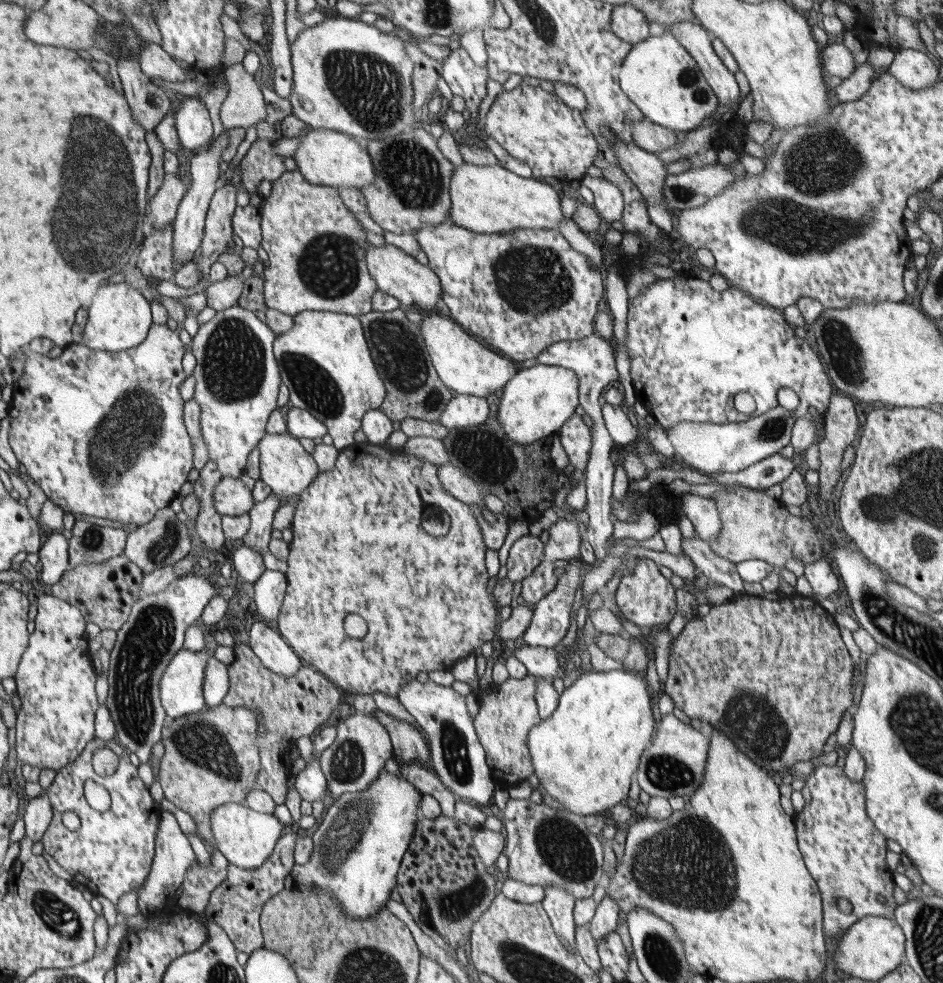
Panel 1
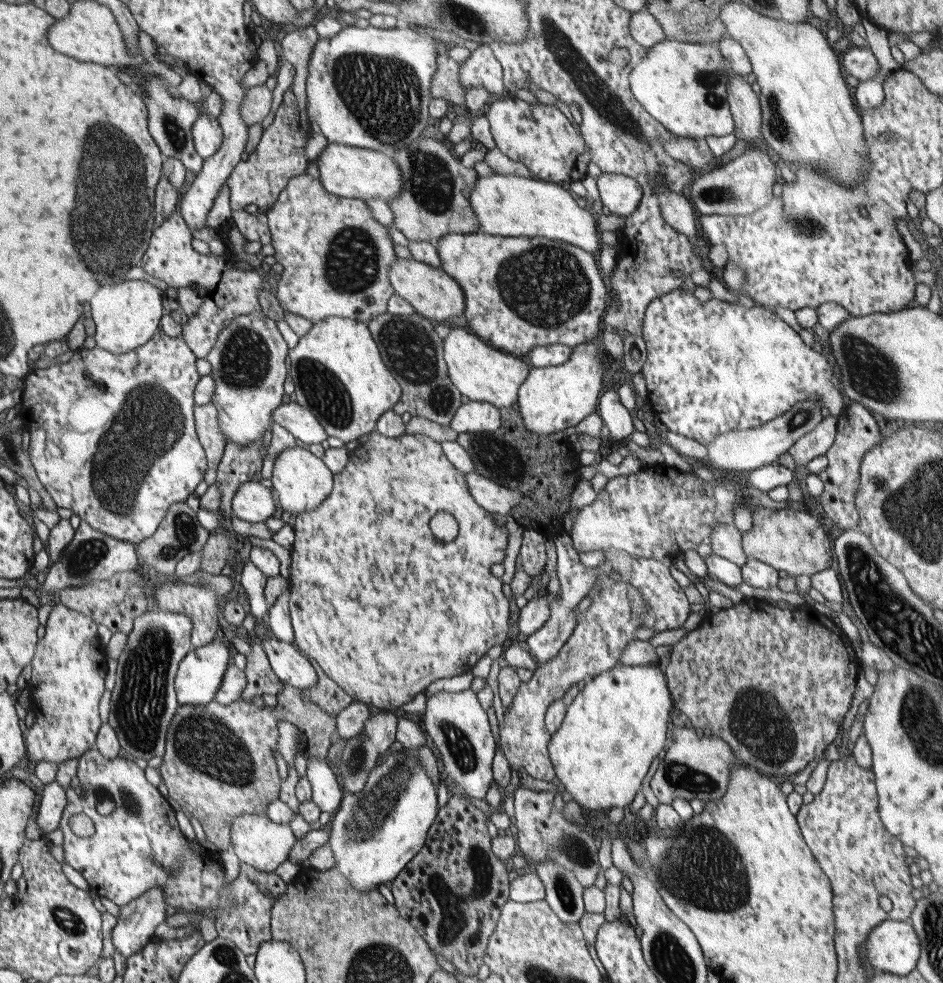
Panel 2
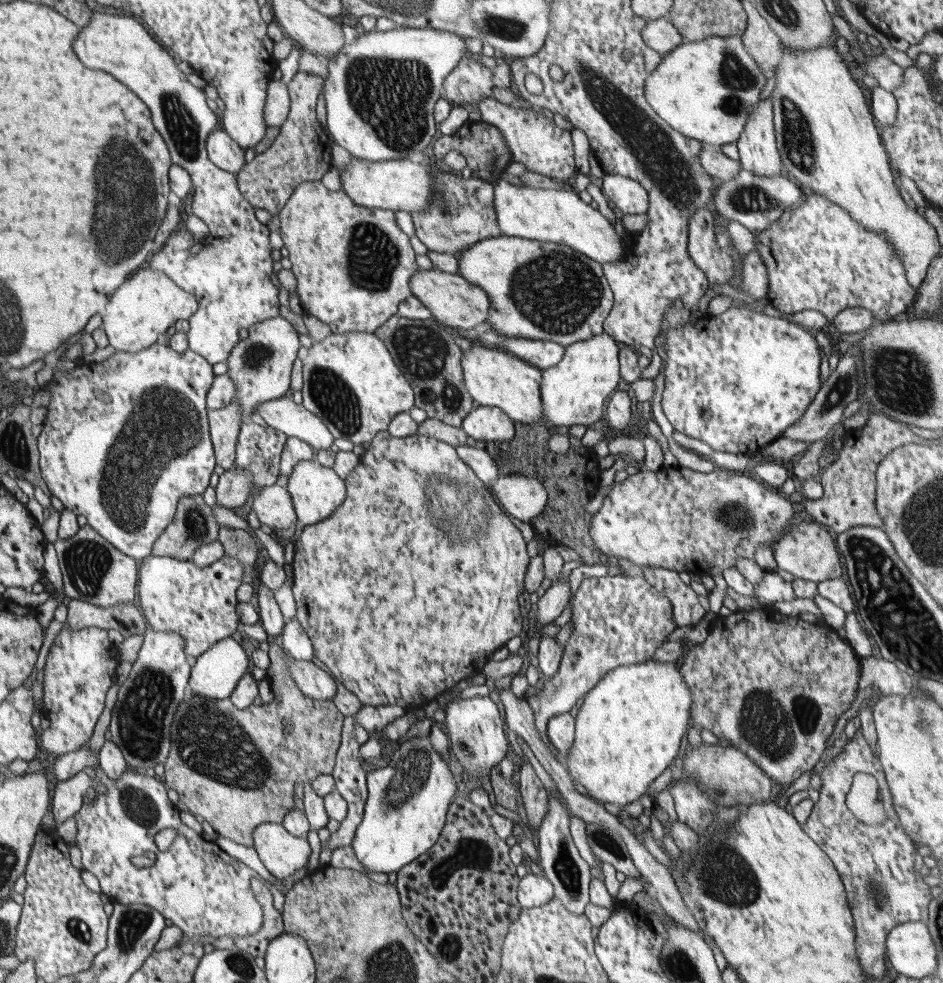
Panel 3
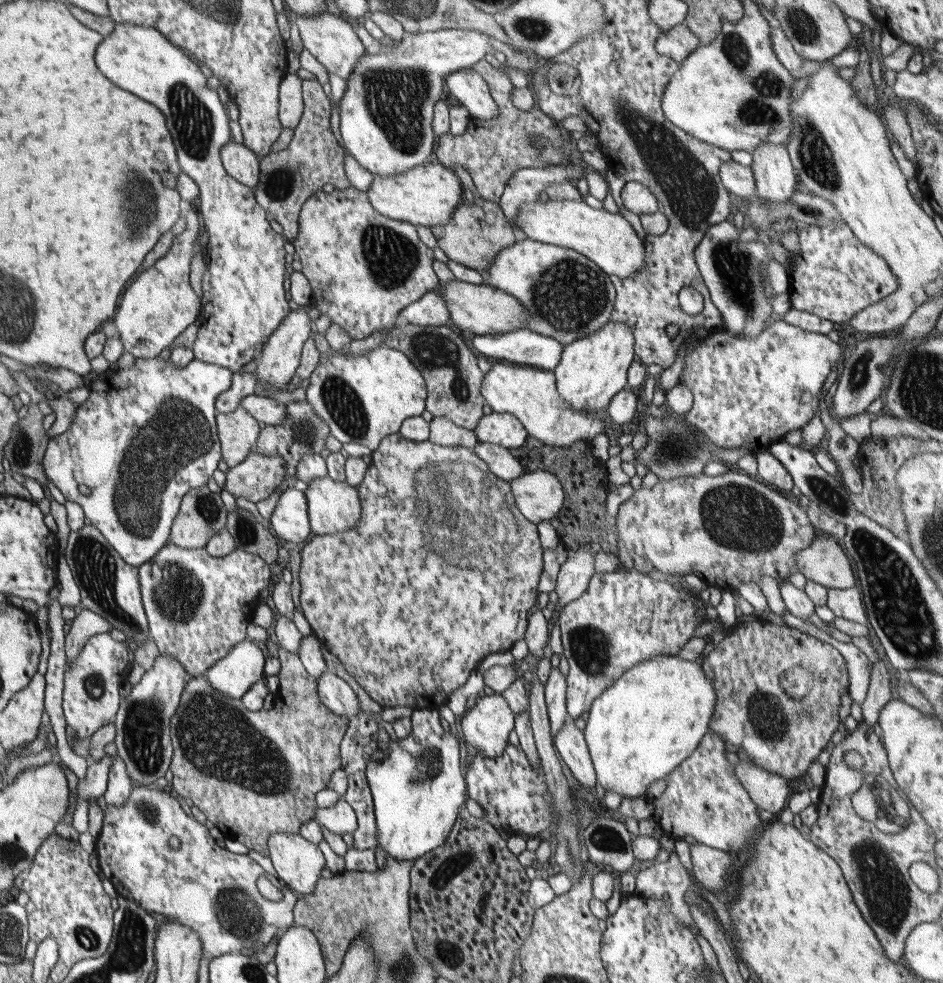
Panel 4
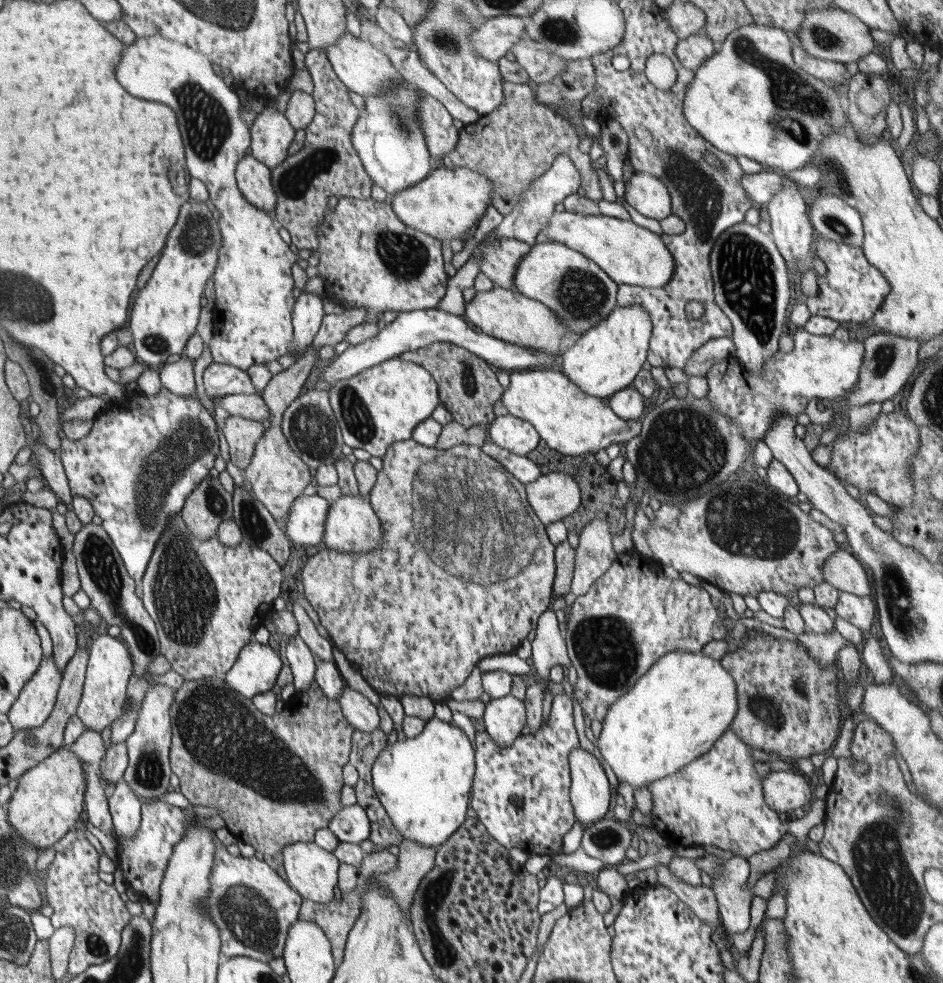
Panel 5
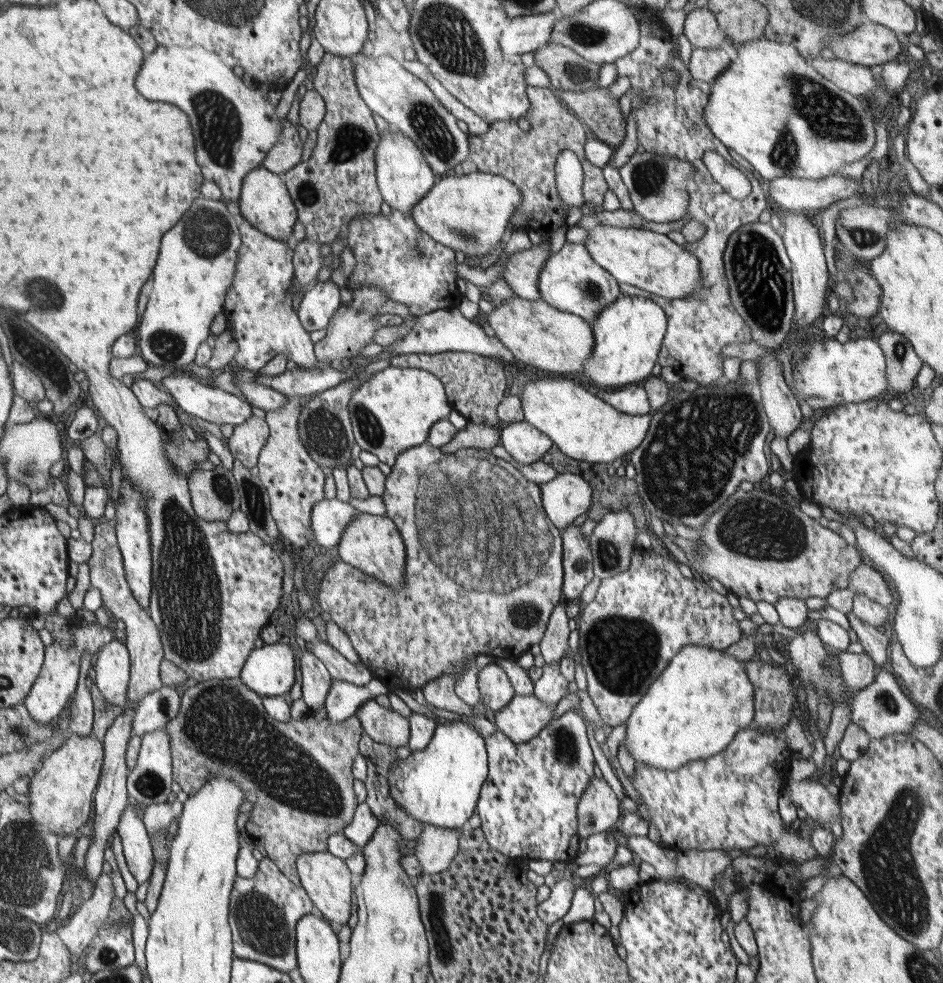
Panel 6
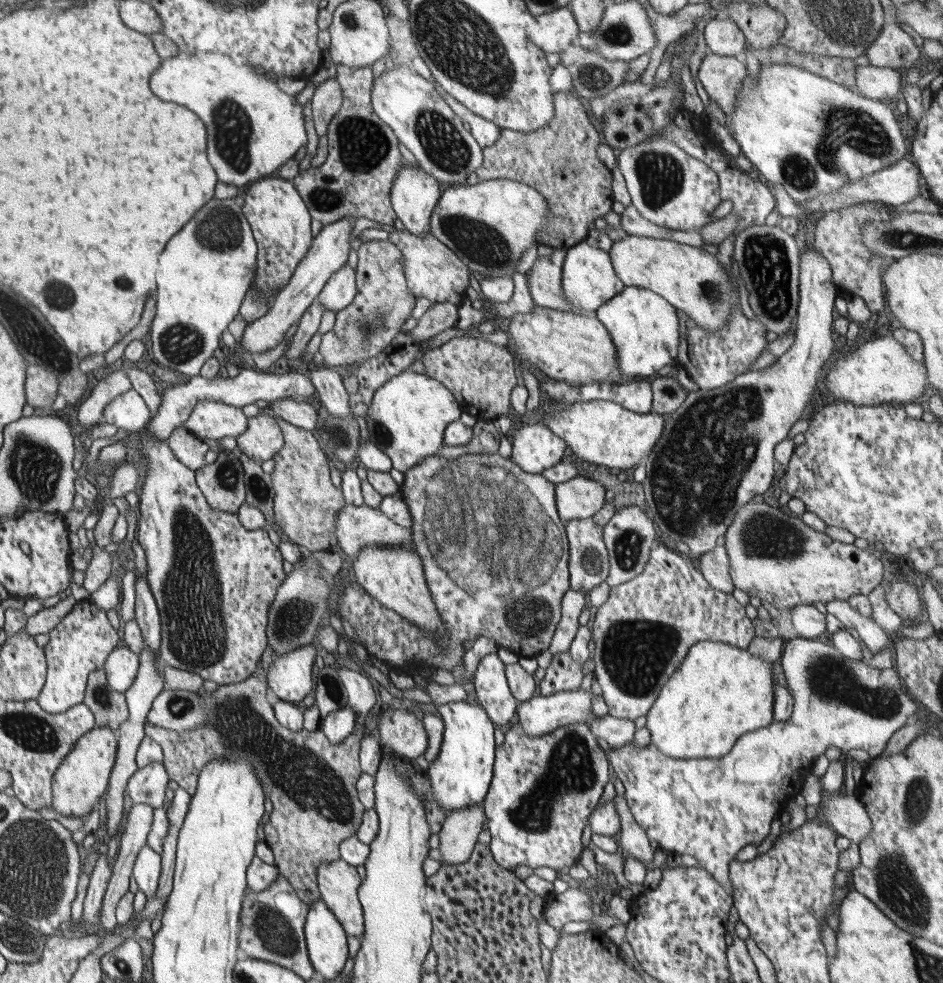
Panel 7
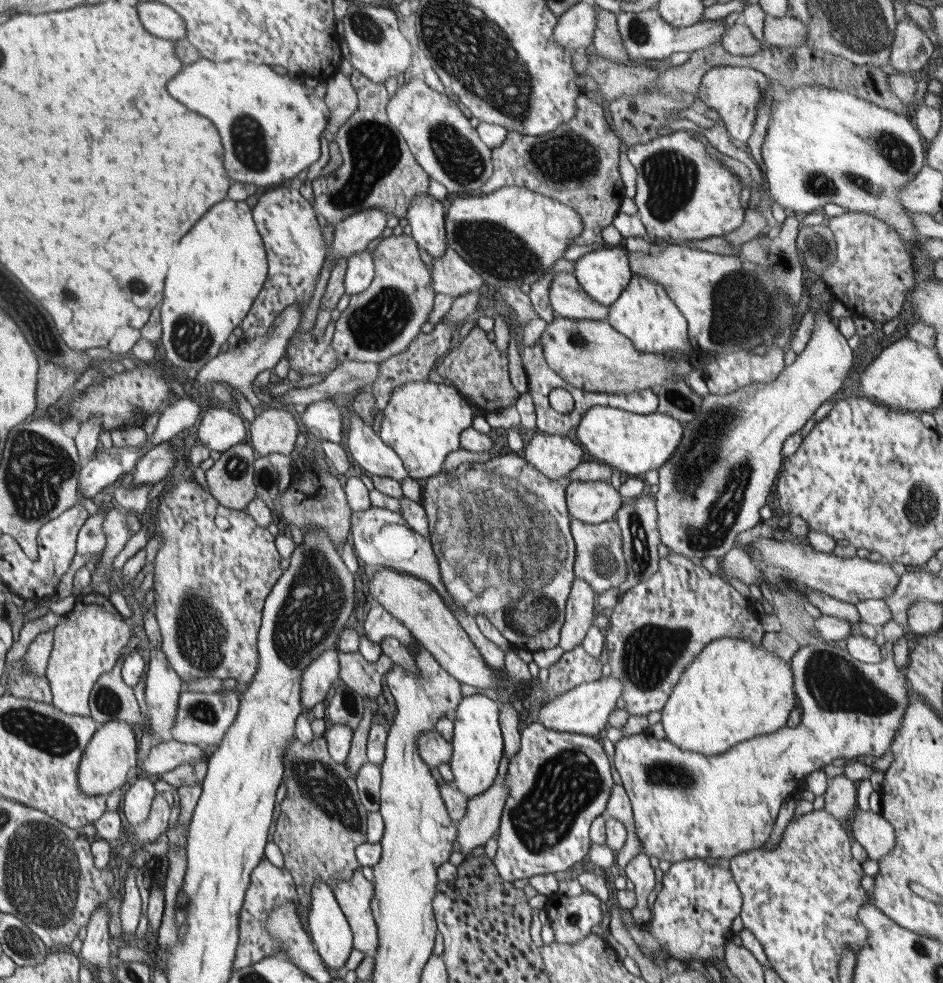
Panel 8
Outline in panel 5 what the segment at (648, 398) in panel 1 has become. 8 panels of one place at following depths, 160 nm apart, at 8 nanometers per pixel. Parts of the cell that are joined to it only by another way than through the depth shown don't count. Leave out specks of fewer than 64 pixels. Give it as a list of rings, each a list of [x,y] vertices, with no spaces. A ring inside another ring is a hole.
[[[794,327],[787,329],[793,339],[793,350],[790,353],[778,351],[765,363],[765,372],[755,374],[746,368],[743,362],[737,359],[736,354],[731,354],[728,358],[717,362],[706,374],[705,378],[709,384],[707,396],[711,400],[712,406],[720,411],[725,418],[731,418],[734,424],[739,424],[743,428],[743,435],[746,440],[755,444],[762,440],[773,420],[782,415],[792,415],[793,417],[802,414],[806,410],[808,403],[813,399],[824,399],[829,401],[839,400],[853,391],[858,384],[861,366],[866,359],[866,350],[863,349],[862,342],[842,342],[836,340],[832,335],[816,336],[809,334],[802,328]]]

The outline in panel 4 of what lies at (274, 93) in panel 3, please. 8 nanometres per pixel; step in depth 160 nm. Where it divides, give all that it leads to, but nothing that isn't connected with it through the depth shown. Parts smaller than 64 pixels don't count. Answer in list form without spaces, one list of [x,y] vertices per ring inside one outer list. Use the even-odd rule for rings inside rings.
[[[287,73],[279,84],[279,119],[283,128],[296,128],[303,115],[302,81],[297,74]]]

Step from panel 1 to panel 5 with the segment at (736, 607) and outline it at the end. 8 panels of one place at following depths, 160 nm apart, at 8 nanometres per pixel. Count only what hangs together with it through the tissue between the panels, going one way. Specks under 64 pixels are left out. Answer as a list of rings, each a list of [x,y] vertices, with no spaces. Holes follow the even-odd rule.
[[[762,631],[752,632],[742,648],[730,651],[720,662],[729,670],[728,674],[734,679],[738,694],[738,711],[729,729],[732,729],[744,744],[766,754],[778,754],[780,767],[783,762],[796,767],[797,761],[802,758],[810,759],[815,754],[827,755],[832,750],[832,744],[838,739],[842,724],[839,708],[842,682],[838,662],[833,662],[831,666],[821,666],[800,642],[798,644],[783,637],[773,637]]]

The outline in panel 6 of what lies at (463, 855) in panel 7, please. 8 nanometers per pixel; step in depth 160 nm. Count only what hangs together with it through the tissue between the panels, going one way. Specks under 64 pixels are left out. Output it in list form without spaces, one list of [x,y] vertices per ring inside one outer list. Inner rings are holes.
[[[426,825],[417,839],[415,853],[422,865],[422,873],[436,874],[446,870],[448,864],[458,854],[461,834],[460,829],[444,829]]]

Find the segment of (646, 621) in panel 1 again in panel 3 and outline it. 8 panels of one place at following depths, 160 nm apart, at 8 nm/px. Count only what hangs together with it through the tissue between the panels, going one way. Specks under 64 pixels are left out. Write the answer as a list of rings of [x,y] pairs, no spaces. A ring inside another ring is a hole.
[[[646,566],[643,575],[658,592],[662,592],[670,599],[677,628],[694,626],[706,615],[696,592],[680,579],[676,571]]]

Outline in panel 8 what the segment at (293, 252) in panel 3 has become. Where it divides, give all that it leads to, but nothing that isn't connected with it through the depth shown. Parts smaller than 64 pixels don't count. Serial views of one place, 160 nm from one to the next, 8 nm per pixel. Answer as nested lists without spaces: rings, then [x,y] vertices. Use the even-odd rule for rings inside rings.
[[[450,248],[438,259],[433,259],[432,286],[436,294],[457,297],[485,287],[478,272]]]

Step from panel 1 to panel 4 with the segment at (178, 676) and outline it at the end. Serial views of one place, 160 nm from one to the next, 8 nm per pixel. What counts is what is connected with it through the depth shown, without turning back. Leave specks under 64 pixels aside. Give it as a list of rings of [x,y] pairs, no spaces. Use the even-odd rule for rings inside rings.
[[[243,640],[207,670],[206,682],[218,693],[242,698],[256,682],[265,679],[266,659],[258,645]]]

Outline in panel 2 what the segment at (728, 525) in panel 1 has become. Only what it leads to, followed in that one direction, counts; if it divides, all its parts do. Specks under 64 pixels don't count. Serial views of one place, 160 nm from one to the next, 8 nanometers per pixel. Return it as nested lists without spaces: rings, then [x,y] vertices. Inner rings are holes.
[[[749,503],[748,509],[752,513],[754,524],[752,531],[742,533],[742,548],[748,559],[756,559],[764,562],[777,571],[784,570],[790,577],[802,576],[802,574],[812,577],[817,572],[826,570],[827,568],[832,569],[836,565],[835,554],[832,552],[833,546],[830,546],[832,537],[826,535],[826,531],[824,532],[822,525],[820,525],[814,515],[806,514],[803,511],[797,511],[793,514],[789,508],[770,509],[763,506],[754,507]]]

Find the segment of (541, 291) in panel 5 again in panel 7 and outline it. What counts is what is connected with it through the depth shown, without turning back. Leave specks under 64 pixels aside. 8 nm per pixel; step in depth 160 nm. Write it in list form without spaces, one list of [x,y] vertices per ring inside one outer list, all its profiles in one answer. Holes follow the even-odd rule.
[[[584,241],[566,249],[566,257],[562,264],[563,293],[578,312],[593,313],[623,291],[625,284],[616,276],[608,251],[592,248]]]

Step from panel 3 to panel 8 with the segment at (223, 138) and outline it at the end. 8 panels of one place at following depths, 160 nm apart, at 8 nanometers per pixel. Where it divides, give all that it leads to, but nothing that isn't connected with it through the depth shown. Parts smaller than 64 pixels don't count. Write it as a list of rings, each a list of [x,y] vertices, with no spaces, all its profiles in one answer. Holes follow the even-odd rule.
[[[282,184],[262,194],[254,206],[253,219],[265,243],[268,274],[261,294],[242,321],[244,340],[264,337],[272,329],[278,315],[297,302],[303,304],[303,316],[304,309],[311,303],[328,249],[322,238],[317,213],[309,200],[301,196],[296,184]]]

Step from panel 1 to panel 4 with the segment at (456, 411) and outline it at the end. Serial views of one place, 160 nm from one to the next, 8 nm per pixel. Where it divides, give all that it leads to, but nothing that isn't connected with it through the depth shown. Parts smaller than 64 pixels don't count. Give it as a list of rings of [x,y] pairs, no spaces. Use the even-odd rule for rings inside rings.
[[[510,413],[485,414],[475,426],[480,443],[494,443],[504,448],[520,448],[528,438],[524,425]]]

